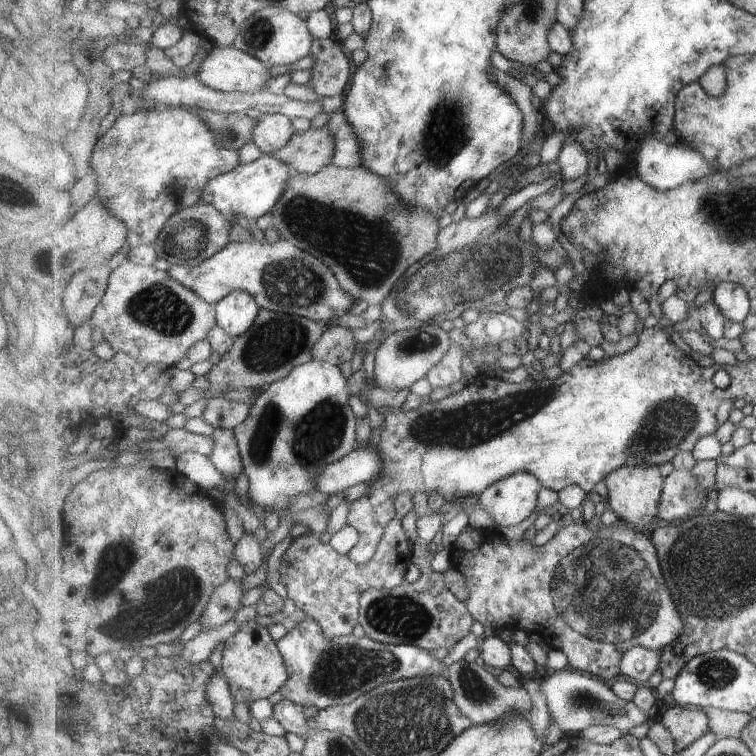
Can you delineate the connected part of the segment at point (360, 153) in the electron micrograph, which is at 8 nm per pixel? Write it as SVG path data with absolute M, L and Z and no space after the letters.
M343 109L331 114L325 127L329 127L337 140L336 152L332 163L337 167L356 168L364 162L364 147L359 141L354 127L347 121Z

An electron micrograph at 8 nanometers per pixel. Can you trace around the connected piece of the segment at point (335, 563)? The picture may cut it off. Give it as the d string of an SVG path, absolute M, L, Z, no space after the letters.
M392 516L388 529L375 552L372 560L366 564L357 565L350 560L348 554L341 555L322 541L321 535L311 532L308 536L302 536L292 541L288 546L285 554L282 556L280 564L280 580L285 585L288 592L288 598L296 604L305 616L311 615L312 618L323 628L326 636L333 639L334 637L343 637L352 635L355 626L360 624L361 605L360 600L362 593L376 587L377 589L393 589L406 584L407 570L412 563L418 558L416 550L417 543L412 543L407 538L407 532L403 528L403 523L398 516Z

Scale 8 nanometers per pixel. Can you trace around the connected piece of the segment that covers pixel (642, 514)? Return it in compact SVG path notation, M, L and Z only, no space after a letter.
M624 465L611 472L604 480L609 488L606 505L626 525L650 535L651 531L660 524L657 520L659 504L662 500L664 478L659 468L654 465Z

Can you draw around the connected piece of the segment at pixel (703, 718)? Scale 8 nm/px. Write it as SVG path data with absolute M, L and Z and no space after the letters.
M671 707L660 720L675 740L677 755L711 731L708 714L696 707Z

